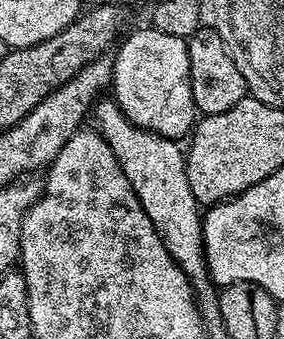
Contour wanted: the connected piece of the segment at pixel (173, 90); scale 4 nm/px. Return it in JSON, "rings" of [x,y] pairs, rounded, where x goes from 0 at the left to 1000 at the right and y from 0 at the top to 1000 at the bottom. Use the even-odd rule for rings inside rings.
{"rings":[[[539,80],[511,83],[475,97],[447,94],[412,136],[415,156],[398,159],[398,295],[412,298],[423,327],[437,327],[444,348],[479,375],[567,404],[651,407],[690,366],[658,112],[577,103],[577,91]]]}

